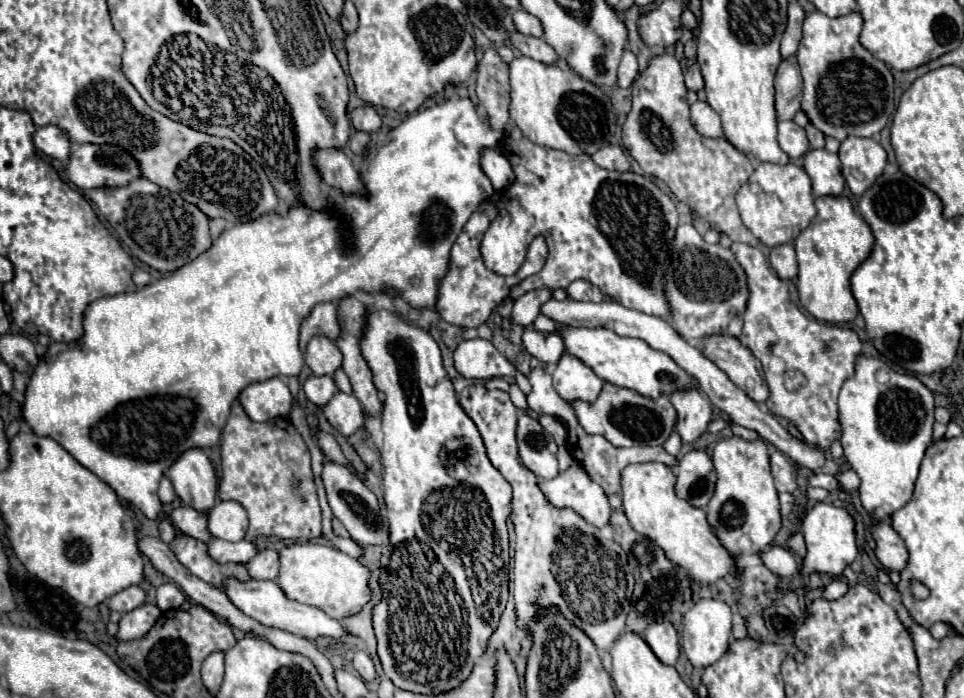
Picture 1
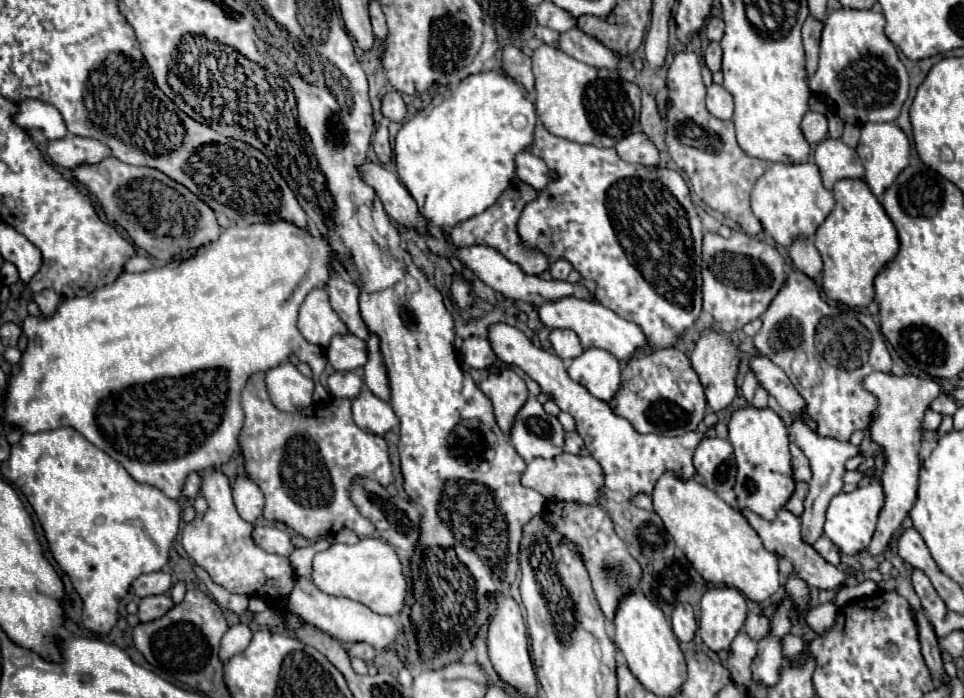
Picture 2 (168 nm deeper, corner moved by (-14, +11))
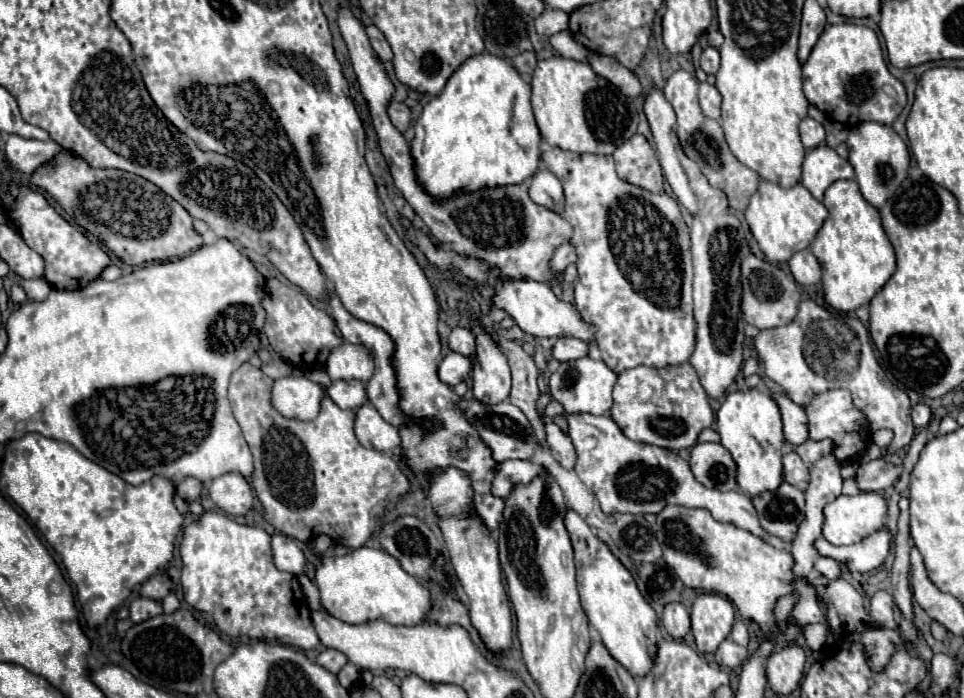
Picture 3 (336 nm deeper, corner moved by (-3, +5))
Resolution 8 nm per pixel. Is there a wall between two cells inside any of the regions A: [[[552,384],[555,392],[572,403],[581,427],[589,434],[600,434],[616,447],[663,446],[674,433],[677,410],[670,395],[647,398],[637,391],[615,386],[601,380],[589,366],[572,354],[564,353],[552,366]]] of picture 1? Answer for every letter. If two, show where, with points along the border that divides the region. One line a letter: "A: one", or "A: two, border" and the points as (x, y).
A: two, border (604, 381), (600, 392), (593, 401), (576, 400), (571, 402)

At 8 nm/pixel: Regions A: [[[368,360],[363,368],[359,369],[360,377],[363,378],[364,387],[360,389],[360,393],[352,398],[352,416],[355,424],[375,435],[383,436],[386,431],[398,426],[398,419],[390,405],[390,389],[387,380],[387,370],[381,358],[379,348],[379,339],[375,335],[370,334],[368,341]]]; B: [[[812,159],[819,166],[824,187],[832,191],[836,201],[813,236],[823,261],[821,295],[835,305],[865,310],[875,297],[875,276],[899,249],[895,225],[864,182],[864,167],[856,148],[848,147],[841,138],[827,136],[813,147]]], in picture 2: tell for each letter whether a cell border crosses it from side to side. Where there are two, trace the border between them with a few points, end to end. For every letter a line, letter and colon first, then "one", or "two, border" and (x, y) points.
A: two, border (364, 386), (376, 396), (389, 402)
B: two, border (862, 179), (860, 177), (841, 178), (832, 187), (832, 190)

